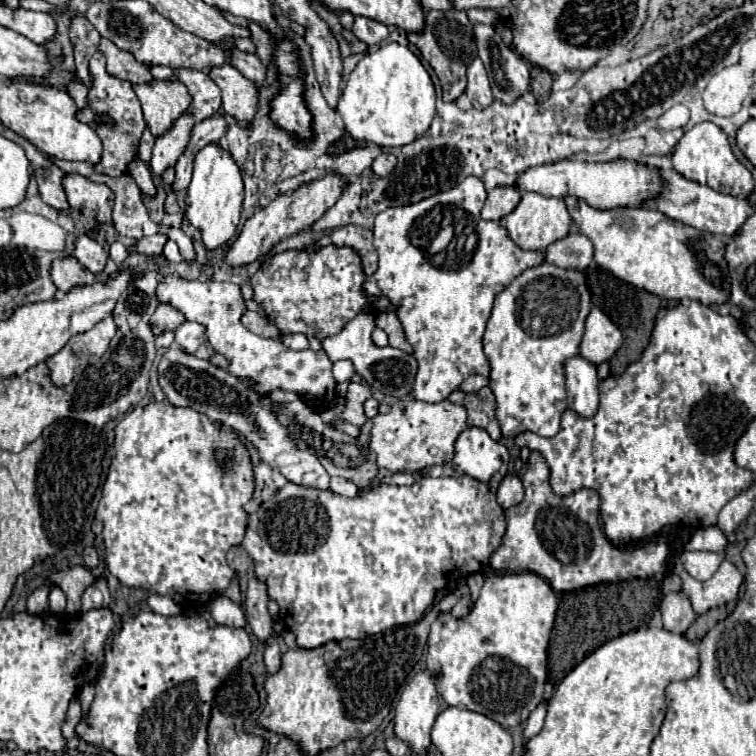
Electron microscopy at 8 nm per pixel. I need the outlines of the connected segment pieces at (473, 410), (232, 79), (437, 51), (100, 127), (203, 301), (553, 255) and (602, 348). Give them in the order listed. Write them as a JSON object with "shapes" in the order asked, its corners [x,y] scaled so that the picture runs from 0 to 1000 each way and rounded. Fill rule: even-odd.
{"shapes":[[[[639,512],[628,522],[599,517],[599,522],[594,522],[594,530],[615,538],[620,565],[626,565],[626,562],[628,565],[636,565],[655,583],[663,581],[663,565],[660,565],[657,549],[655,549],[655,528],[652,528],[652,520],[649,520],[647,512]]],[[[295,83],[292,89],[279,89],[276,91],[276,102],[290,112],[292,118],[292,128],[295,128],[295,147],[306,149],[319,165],[327,165],[337,147],[340,147],[340,115],[337,110],[329,110],[329,104],[324,104],[311,89],[306,89],[303,83]]],[[[565,15],[565,33],[560,44],[541,44],[541,54],[557,67],[560,78],[573,89],[586,118],[586,134],[602,134],[615,123],[618,115],[618,86],[620,78],[631,75],[631,62],[626,52],[626,30],[618,25],[615,15]]],[[[126,70],[118,81],[118,99],[123,104],[115,131],[118,136],[102,147],[102,157],[115,163],[118,168],[123,168],[136,189],[136,205],[134,213],[128,218],[123,218],[123,224],[134,231],[144,231],[144,234],[157,234],[163,229],[168,229],[168,218],[176,213],[176,208],[181,205],[181,194],[184,194],[184,184],[194,168],[189,149],[187,149],[187,139],[181,126],[173,118],[173,110],[155,104],[149,99],[142,97],[139,91],[139,73],[136,70]],[[142,152],[149,157],[149,165],[142,163],[131,163],[131,155]]],[[[213,364],[213,374],[208,377],[208,398],[231,406],[247,419],[247,425],[261,425],[271,430],[274,448],[282,464],[303,475],[300,491],[311,499],[332,499],[340,507],[340,520],[353,522],[361,515],[372,512],[377,517],[390,517],[396,525],[414,533],[430,533],[443,528],[443,501],[438,496],[438,478],[430,464],[388,464],[372,451],[348,448],[324,435],[319,427],[324,403],[313,377],[287,372],[250,372],[237,364]]],[[[755,306],[750,313],[729,321],[721,329],[721,348],[731,348],[737,353],[771,358],[782,345],[784,345],[784,324],[774,311],[763,306]]],[[[790,406],[782,409],[774,425],[774,443],[769,451],[769,472],[784,483],[803,480],[821,459],[824,443],[816,430]]]]}

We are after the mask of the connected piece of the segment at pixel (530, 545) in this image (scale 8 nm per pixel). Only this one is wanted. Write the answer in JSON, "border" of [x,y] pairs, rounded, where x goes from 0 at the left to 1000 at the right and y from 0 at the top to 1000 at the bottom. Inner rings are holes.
{"border":[[[708,610],[700,618],[692,615],[687,634],[694,644],[694,657],[687,668],[668,676],[671,700],[668,700],[663,724],[649,734],[652,753],[671,755],[671,758],[684,758],[684,755],[710,758],[718,766],[724,766],[734,782],[761,782],[779,774],[790,774],[790,771],[827,769],[837,763],[869,766],[869,769],[880,763],[880,755],[882,755],[880,742],[885,734],[885,726],[880,718],[861,717],[843,726],[823,728],[803,716],[792,694],[792,655],[784,647],[769,647],[753,657],[734,655],[726,644],[726,620],[718,610]]]}

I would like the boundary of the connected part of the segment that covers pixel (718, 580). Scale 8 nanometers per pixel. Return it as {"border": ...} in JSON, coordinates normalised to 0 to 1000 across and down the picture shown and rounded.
{"border":[[[962,739],[951,747],[948,758],[935,769],[917,766],[898,745],[893,745],[890,755],[903,766],[903,782],[906,787],[911,787],[911,795],[922,813],[930,813],[943,803],[970,795],[983,771],[980,755]]]}

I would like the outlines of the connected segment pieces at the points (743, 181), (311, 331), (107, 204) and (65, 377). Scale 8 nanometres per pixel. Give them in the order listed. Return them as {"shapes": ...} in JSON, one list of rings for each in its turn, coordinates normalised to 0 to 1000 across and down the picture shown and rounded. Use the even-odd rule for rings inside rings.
{"shapes":[[[[925,163],[917,171],[911,171],[896,189],[888,205],[890,224],[901,229],[903,234],[922,239],[927,245],[938,245],[940,250],[970,258],[970,261],[988,261],[996,253],[996,234],[988,226],[983,216],[975,213],[975,208],[967,200],[967,192],[962,187],[962,179],[946,165],[946,163]]],[[[403,324],[401,329],[382,329],[351,343],[340,361],[332,366],[332,380],[335,398],[348,406],[353,422],[361,425],[372,440],[401,440],[406,446],[430,448],[446,443],[480,406],[488,403],[488,390],[478,385],[480,372],[483,361],[478,353],[478,343],[467,332],[467,327]]],[[[89,229],[83,234],[83,250],[97,282],[118,276],[126,282],[126,290],[131,295],[147,295],[152,255],[142,245],[126,242],[104,229]]],[[[139,419],[120,438],[104,440],[89,451],[89,456],[70,472],[62,475],[67,501],[73,509],[89,509],[115,483],[123,483],[142,464],[155,433],[149,419]]]]}

